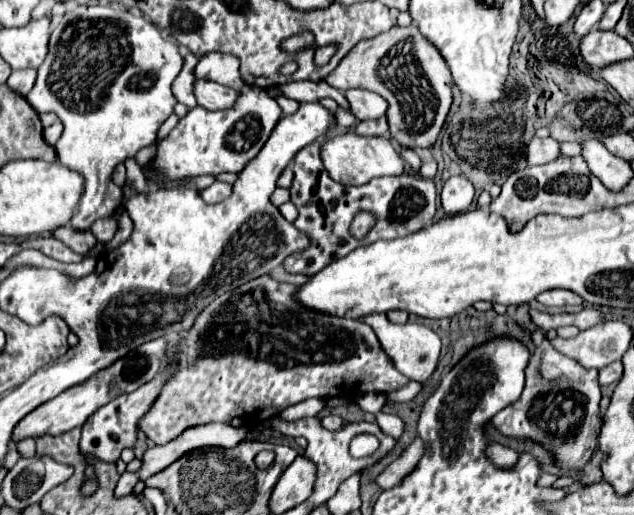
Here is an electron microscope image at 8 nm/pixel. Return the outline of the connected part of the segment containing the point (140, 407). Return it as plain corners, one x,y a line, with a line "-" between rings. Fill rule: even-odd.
170,366
166,370
162,370
152,382
140,386
138,390
130,392
130,394
122,394
118,396
114,402
102,406
98,412
94,412
94,416
90,416
90,420
86,420
86,424
82,426
82,440
80,440
80,450
82,454
94,454
100,460
106,462
116,462
120,458
122,448
126,446
134,446
136,442
136,430
138,430
138,418
142,418
148,408
152,406
152,402
156,400
164,380
174,372
176,368

